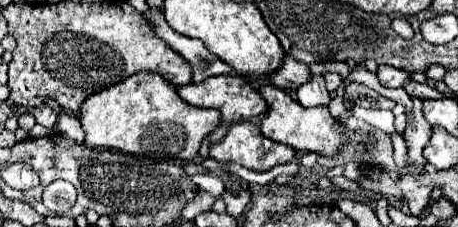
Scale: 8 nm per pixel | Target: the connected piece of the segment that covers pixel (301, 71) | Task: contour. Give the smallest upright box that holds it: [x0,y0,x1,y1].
[268,55,312,91]

